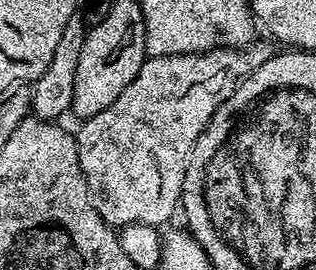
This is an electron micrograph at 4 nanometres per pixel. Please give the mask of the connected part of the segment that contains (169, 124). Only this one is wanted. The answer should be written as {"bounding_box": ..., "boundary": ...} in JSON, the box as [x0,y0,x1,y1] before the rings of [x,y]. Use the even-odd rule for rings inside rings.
{"bounding_box":[77,39,277,227],"boundary":[[[255,39],[242,47],[220,47],[211,49],[208,53],[182,53],[181,55],[161,55],[160,57],[148,56],[147,60],[143,62],[141,71],[137,71],[137,79],[133,79],[133,83],[129,83],[129,87],[125,87],[125,91],[121,91],[121,95],[117,95],[117,99],[113,99],[113,103],[109,103],[109,107],[105,107],[105,111],[101,111],[101,115],[86,118],[80,124],[83,126],[77,129],[77,140],[81,150],[81,171],[85,175],[85,183],[89,187],[93,207],[97,207],[101,219],[105,219],[107,225],[122,227],[133,223],[145,223],[146,225],[163,227],[163,224],[174,213],[177,213],[183,199],[185,171],[189,167],[189,159],[193,155],[193,147],[197,143],[201,131],[205,131],[205,127],[210,123],[211,116],[215,114],[217,107],[221,107],[221,103],[225,103],[225,99],[229,99],[229,95],[233,95],[233,91],[237,91],[237,87],[241,87],[241,83],[245,83],[245,79],[249,79],[249,75],[253,75],[253,71],[257,71],[257,67],[261,67],[261,63],[265,63],[275,56],[277,52],[276,46],[270,40],[267,41]]]}

